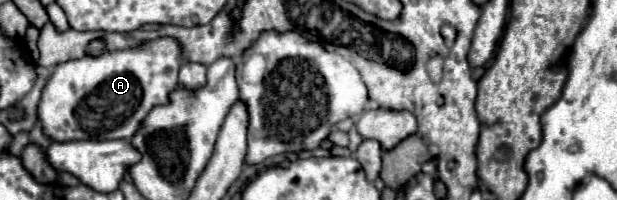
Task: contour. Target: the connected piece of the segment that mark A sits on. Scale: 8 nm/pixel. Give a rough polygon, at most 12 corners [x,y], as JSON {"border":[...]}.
{"border":[[180,46],[58,64],[38,104],[54,142],[132,138],[178,86]]}

